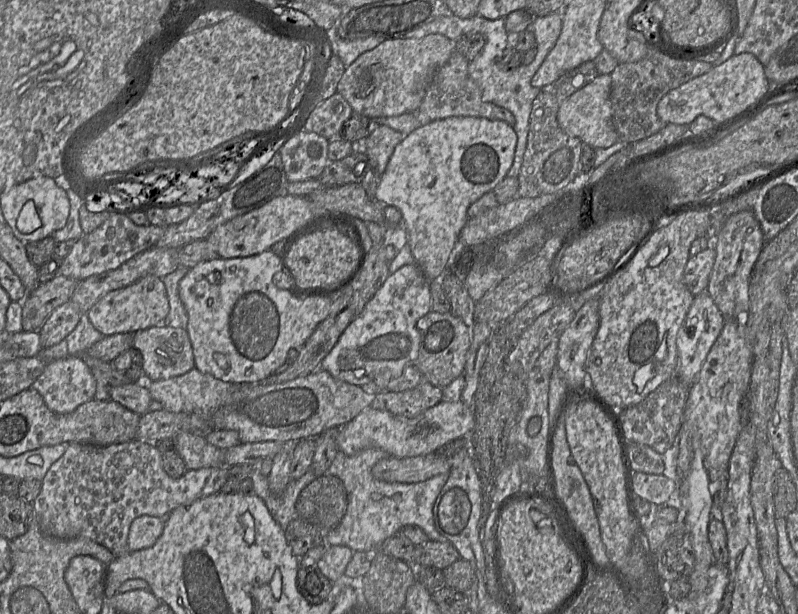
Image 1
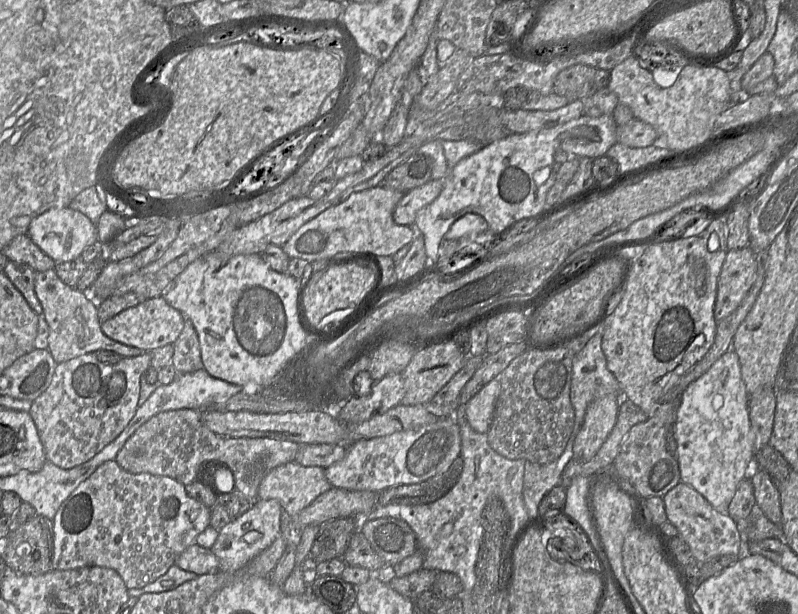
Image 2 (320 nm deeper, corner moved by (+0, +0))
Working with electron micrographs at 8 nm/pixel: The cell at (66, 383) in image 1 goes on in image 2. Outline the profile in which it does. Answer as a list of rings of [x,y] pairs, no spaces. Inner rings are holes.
[[[151,352],[124,357],[115,364],[100,361],[92,353],[58,363],[49,387],[32,402],[30,415],[44,446],[46,459],[59,468],[71,469],[93,458],[127,427],[139,407],[140,379],[151,366]]]

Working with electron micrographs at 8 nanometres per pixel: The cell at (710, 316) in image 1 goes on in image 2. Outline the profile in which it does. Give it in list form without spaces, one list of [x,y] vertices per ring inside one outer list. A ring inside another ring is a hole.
[[[733,350],[725,352],[699,378],[682,391],[673,435],[677,443],[676,459],[683,482],[698,493],[718,512],[726,513],[740,482],[749,478],[753,469],[753,435],[749,420],[749,395],[741,377],[740,364]]]

